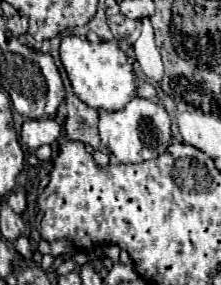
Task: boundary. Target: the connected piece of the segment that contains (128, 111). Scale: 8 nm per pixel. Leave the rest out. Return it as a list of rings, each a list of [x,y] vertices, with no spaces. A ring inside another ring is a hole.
[[[134,98],[130,100],[122,110],[118,112],[100,112],[100,122],[98,122],[100,138],[102,144],[110,150],[110,154],[118,162],[144,162],[158,158],[166,148],[170,146],[172,140],[172,130],[170,130],[170,116],[166,110],[146,98]]]

